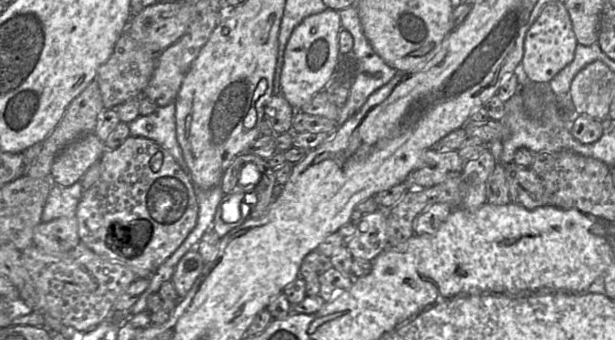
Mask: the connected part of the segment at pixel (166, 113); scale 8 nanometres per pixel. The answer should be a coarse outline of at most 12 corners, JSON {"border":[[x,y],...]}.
{"border":[[175,104],[128,123],[130,136],[153,140],[186,169]]}

